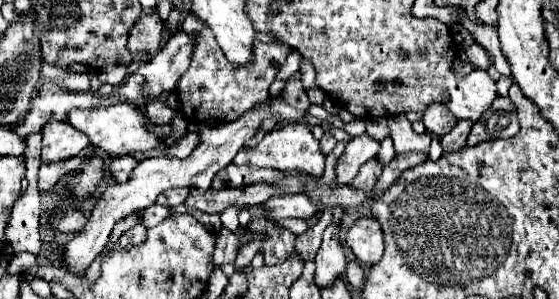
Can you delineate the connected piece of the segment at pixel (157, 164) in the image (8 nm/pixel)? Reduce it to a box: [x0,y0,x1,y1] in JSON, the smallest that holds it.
[61,95,323,275]

